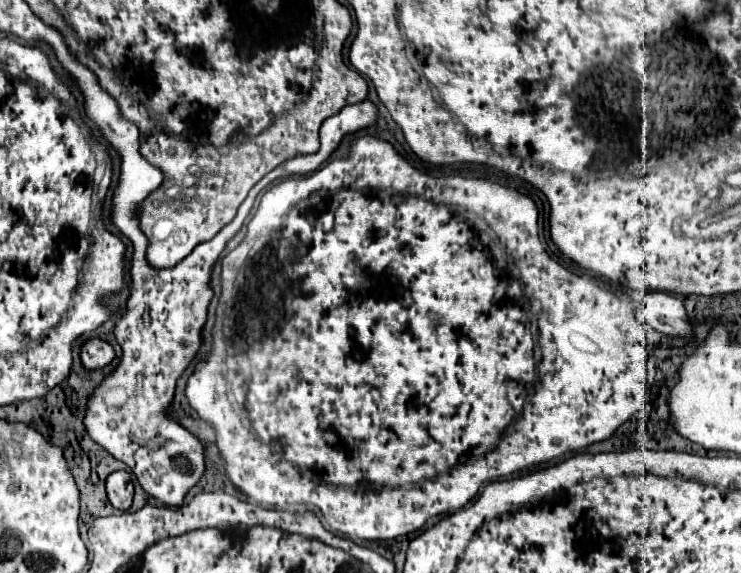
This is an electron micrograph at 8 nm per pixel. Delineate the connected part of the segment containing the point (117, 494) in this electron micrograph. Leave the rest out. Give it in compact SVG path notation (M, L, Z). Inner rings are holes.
M116 470L106 480L106 494L114 508L128 510L134 496L134 486L130 480L130 474L126 470Z

